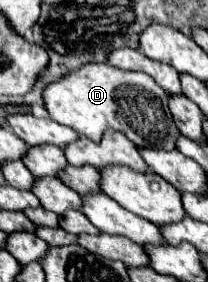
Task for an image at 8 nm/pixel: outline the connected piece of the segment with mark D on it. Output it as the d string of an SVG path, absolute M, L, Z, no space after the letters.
M88 63L50 83L42 93L42 99L50 119L72 127L78 135L86 135L92 141L100 141L106 127L112 127L124 133L138 147L176 149L180 131L172 123L168 95L146 73L124 71L108 63Z

